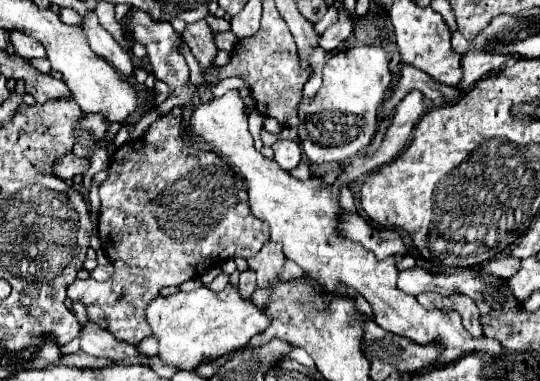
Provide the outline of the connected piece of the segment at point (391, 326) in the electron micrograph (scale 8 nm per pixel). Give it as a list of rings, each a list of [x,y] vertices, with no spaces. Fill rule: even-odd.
[[[230,90],[222,98],[214,98],[208,104],[196,106],[192,110],[192,124],[190,124],[188,136],[202,138],[210,150],[226,156],[228,162],[244,174],[248,196],[250,196],[250,208],[254,216],[258,216],[262,222],[270,226],[270,240],[278,242],[282,246],[284,256],[296,262],[310,278],[320,282],[328,294],[338,292],[340,286],[352,288],[356,294],[368,300],[368,304],[372,306],[374,322],[380,328],[392,334],[404,336],[416,344],[442,346],[442,354],[438,358],[440,364],[456,362],[460,356],[466,356],[466,354],[478,354],[478,356],[488,356],[492,360],[504,360],[504,350],[500,342],[490,340],[486,336],[480,336],[480,338],[468,336],[456,312],[448,312],[448,316],[444,316],[444,312],[436,312],[436,308],[426,310],[418,304],[416,298],[400,292],[396,288],[398,270],[396,270],[396,262],[392,256],[378,260],[372,252],[368,252],[366,248],[360,248],[360,244],[352,244],[350,240],[336,236],[336,230],[334,230],[336,216],[342,212],[338,204],[340,186],[392,162],[406,148],[412,136],[412,128],[416,126],[420,116],[426,112],[422,98],[424,98],[422,92],[410,90],[404,96],[404,100],[396,106],[396,116],[392,120],[392,126],[386,130],[380,148],[370,156],[368,154],[354,156],[350,164],[346,166],[344,174],[332,186],[316,178],[296,180],[290,172],[282,170],[274,160],[264,158],[254,148],[254,140],[248,132],[248,120],[244,114],[244,102],[236,90]]]

